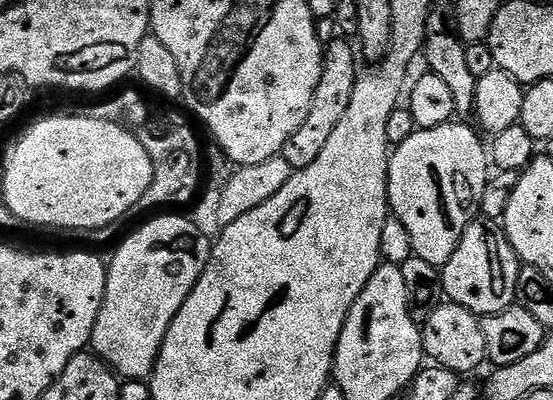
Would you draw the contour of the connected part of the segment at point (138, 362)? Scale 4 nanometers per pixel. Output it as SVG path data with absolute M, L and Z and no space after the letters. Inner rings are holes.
M165 212L162 218L153 218L150 222L145 222L130 238L125 238L121 242L121 247L113 254L113 259L108 259L107 269L105 272L105 295L103 296L103 308L99 312L99 316L95 320L95 328L93 329L93 340L91 350L96 357L100 358L114 374L125 380L145 380L153 373L153 366L157 362L157 354L161 351L163 340L167 336L167 332L171 328L171 324L175 320L175 316L179 312L179 308L183 308L183 304L187 300L187 296L191 296L191 292L195 288L195 284L199 280L199 276L203 276L203 272L209 263L209 252L211 249L211 238L208 238L199 227L193 222L188 222L185 218L180 218L180 213Z

